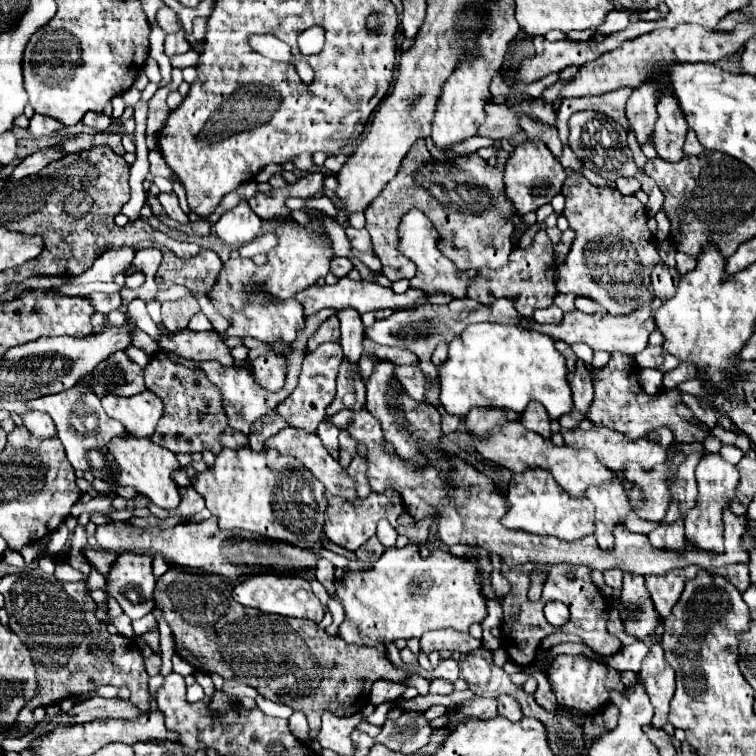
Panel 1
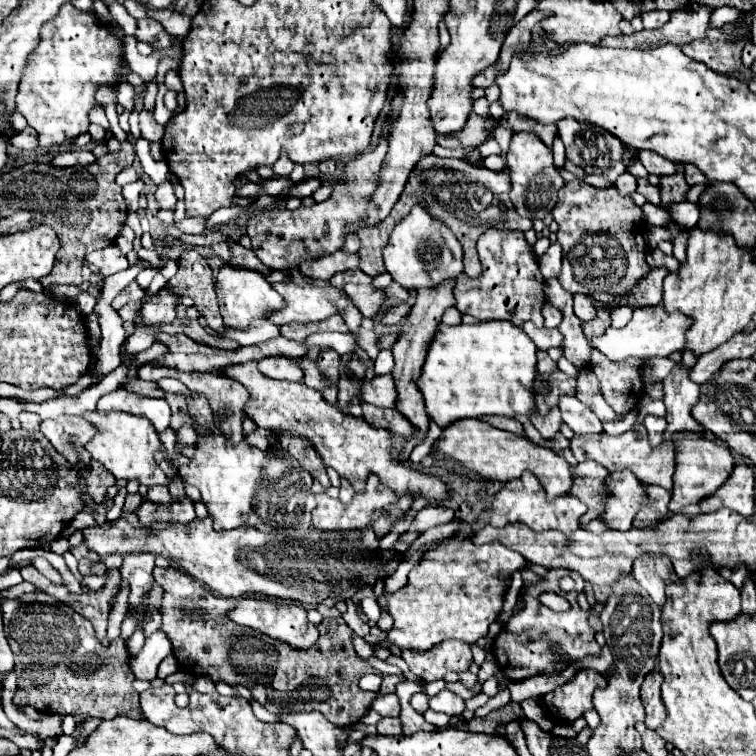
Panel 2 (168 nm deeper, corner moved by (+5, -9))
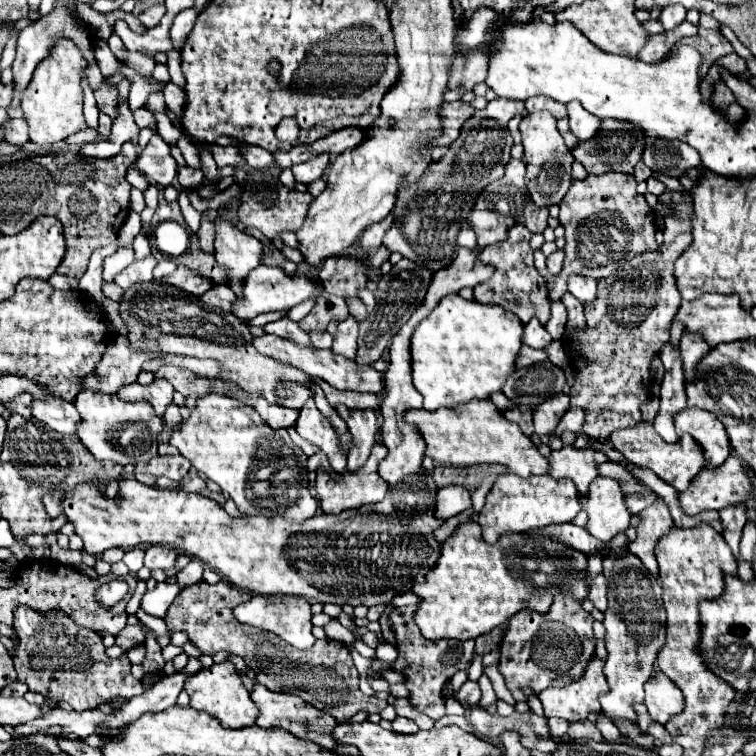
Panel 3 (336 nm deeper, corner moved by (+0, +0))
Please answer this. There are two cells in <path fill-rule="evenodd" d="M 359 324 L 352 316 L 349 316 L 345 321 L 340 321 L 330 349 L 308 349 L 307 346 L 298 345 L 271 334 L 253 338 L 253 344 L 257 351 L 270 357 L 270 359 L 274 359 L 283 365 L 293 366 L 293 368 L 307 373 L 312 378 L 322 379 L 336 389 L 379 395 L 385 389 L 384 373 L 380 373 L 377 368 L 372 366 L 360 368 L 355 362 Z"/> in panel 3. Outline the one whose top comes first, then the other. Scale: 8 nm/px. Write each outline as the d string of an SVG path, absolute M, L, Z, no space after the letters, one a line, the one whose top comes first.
M352 316L338 323L337 332L330 348L333 353L342 354L349 360L356 359L359 324Z
M271 334L253 338L253 344L257 351L270 357L270 359L274 359L283 365L293 366L293 368L307 373L312 378L322 379L322 381L329 383L336 389L372 393L374 395L379 395L385 389L384 373L380 373L377 368L372 366L360 368L356 365L355 360L349 360L343 357L342 354L335 354L331 349L308 349L307 346L301 346Z

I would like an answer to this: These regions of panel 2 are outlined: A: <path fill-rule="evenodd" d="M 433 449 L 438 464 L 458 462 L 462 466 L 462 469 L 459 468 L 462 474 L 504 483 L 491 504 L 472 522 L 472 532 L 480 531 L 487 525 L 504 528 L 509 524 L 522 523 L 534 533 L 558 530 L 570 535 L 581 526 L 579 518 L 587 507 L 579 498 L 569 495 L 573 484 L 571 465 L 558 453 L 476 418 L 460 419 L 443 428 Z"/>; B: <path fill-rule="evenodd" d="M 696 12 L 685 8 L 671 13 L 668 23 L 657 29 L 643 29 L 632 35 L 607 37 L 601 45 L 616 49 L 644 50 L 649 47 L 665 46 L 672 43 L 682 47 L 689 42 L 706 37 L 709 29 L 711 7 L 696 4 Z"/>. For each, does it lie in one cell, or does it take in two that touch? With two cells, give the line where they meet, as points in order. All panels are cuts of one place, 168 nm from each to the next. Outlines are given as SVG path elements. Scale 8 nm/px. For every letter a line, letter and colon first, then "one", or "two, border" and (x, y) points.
A: two, border (504, 483), (520, 477), (525, 470), (528, 470), (538, 480), (549, 498), (568, 493)
B: one

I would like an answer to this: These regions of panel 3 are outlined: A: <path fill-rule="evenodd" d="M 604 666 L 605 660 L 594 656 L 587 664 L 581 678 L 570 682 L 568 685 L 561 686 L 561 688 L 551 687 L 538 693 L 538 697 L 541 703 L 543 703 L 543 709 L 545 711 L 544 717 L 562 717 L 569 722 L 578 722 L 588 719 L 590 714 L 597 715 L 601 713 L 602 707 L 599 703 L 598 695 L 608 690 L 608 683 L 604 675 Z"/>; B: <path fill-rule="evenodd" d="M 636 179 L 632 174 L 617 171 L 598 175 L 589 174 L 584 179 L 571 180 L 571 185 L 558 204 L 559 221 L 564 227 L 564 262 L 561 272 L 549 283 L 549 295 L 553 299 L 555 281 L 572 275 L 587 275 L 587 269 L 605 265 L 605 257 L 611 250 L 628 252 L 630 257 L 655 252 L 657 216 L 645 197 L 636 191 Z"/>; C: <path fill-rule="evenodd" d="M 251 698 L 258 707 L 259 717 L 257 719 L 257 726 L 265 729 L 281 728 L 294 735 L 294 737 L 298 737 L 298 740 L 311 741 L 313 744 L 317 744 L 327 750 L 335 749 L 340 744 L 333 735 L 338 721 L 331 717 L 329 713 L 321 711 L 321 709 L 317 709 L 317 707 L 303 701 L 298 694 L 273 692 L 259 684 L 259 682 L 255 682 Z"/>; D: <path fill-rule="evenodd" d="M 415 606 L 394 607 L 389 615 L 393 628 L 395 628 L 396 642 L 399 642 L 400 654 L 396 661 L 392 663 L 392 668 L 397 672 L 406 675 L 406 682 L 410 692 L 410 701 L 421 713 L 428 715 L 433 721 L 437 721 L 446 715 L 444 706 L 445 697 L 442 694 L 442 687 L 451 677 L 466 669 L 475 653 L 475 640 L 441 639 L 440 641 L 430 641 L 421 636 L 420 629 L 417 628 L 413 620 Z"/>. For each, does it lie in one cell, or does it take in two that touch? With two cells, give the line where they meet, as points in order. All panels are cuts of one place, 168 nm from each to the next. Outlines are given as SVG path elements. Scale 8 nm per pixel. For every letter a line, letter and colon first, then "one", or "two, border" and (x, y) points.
A: one
B: one
C: one
D: one

